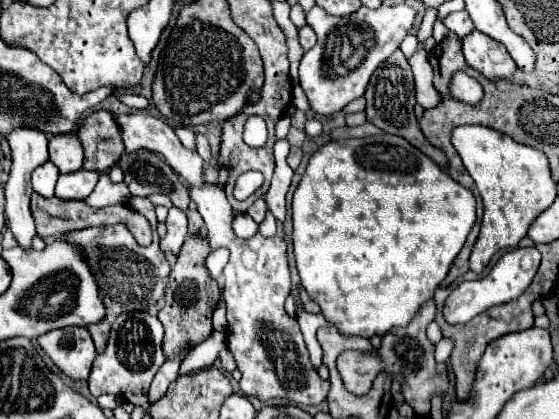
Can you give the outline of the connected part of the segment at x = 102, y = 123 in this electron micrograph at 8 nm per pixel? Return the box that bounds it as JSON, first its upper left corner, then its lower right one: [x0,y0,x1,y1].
[76,111,124,171]

